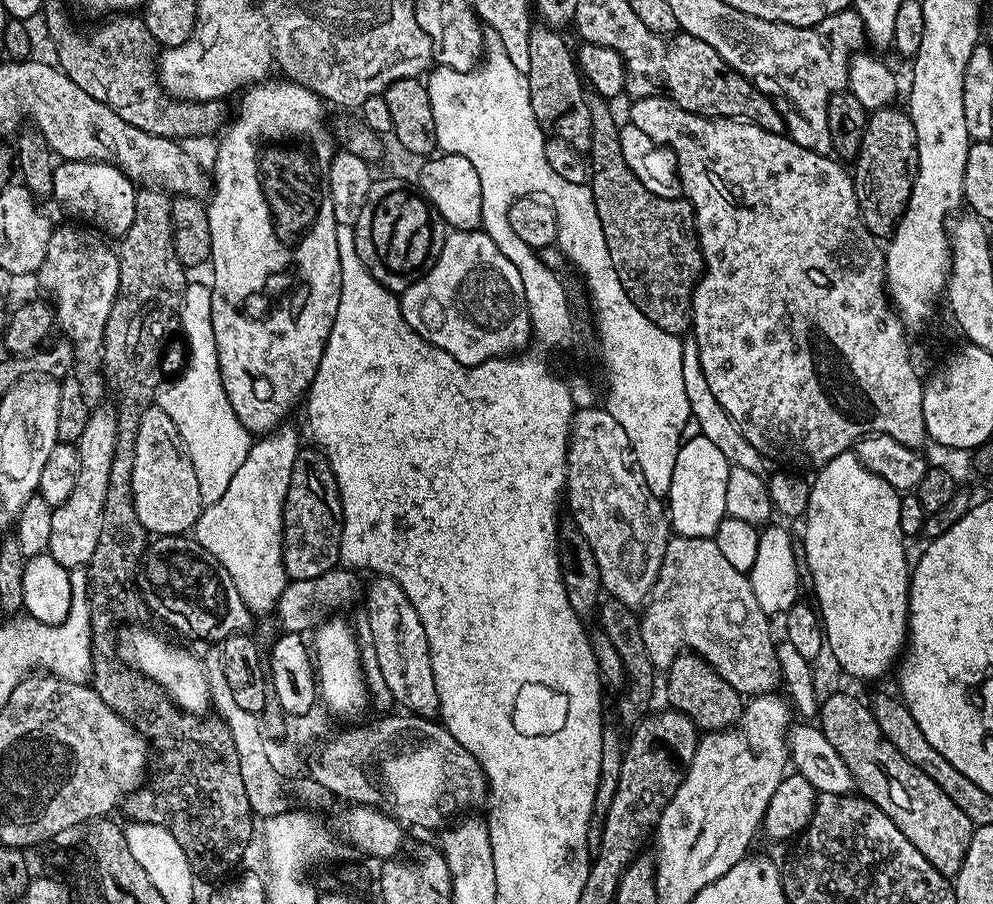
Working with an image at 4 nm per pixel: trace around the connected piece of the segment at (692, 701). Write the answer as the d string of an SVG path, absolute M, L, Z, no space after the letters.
M681 654L677 656L672 667L667 669L668 676L668 700L675 711L686 714L696 723L697 729L705 733L719 732L732 727L740 719L740 713L744 711L745 701L741 693L730 686L719 676L701 656L695 654Z

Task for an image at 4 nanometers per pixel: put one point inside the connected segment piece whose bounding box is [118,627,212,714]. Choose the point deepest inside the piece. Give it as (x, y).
(181, 674)

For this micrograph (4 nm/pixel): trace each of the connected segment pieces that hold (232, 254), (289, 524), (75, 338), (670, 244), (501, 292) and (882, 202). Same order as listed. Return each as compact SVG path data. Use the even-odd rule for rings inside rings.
M295 82L280 83L284 84L272 84L269 88L262 89L257 96L252 93L252 90L243 93L245 96L240 100L240 117L233 124L231 121L219 137L221 138L220 145L216 148L216 180L214 176L214 187L211 189L210 199L206 204L212 235L210 310L214 326L214 342L218 350L220 377L222 386L230 398L230 406L234 406L234 414L238 414L242 426L246 426L253 434L268 434L279 428L289 419L288 411L299 400L301 403L302 397L312 387L312 379L322 362L322 354L326 350L326 342L330 338L334 318L338 314L338 298L340 297L337 222L334 218L334 202L330 198L330 182L328 181L330 162L334 155L334 147L332 148L334 136L329 128L327 130L324 126L324 116L319 108L321 105L315 95L309 94Z
M301 447L284 503L284 569L289 580L318 578L340 564L343 521L344 507L330 462L319 448Z
M76 222L53 227L50 246L42 262L38 279L48 291L47 299L54 309L54 320L65 332L80 364L101 363L104 355L104 327L110 318L118 294L120 257L99 231ZM108 243L108 244L107 244Z
M592 92L587 95L587 105L591 122L591 146L588 151L590 187L615 273L627 297L646 318L667 333L683 335L691 327L692 292L703 271L703 256L696 236L693 206L685 197L661 198L646 189L623 157L620 122L617 122L611 110L611 103Z
M483 230L449 231L438 262L399 297L406 322L426 342L446 350L459 364L481 364L524 350L533 339L518 266Z
M900 106L877 108L866 122L862 146L851 169L852 184L860 203L860 216L873 234L891 233L900 220L916 185L916 135L914 122Z

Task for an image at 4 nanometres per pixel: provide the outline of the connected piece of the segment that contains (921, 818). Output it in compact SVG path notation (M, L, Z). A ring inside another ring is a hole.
M836 692L825 700L823 697L818 708L818 727L849 767L859 795L881 808L934 870L949 878L957 876L966 850L970 850L974 831L972 820L950 802L950 794L946 794L930 774L918 770L914 762L898 754L882 734L871 707L848 692Z

